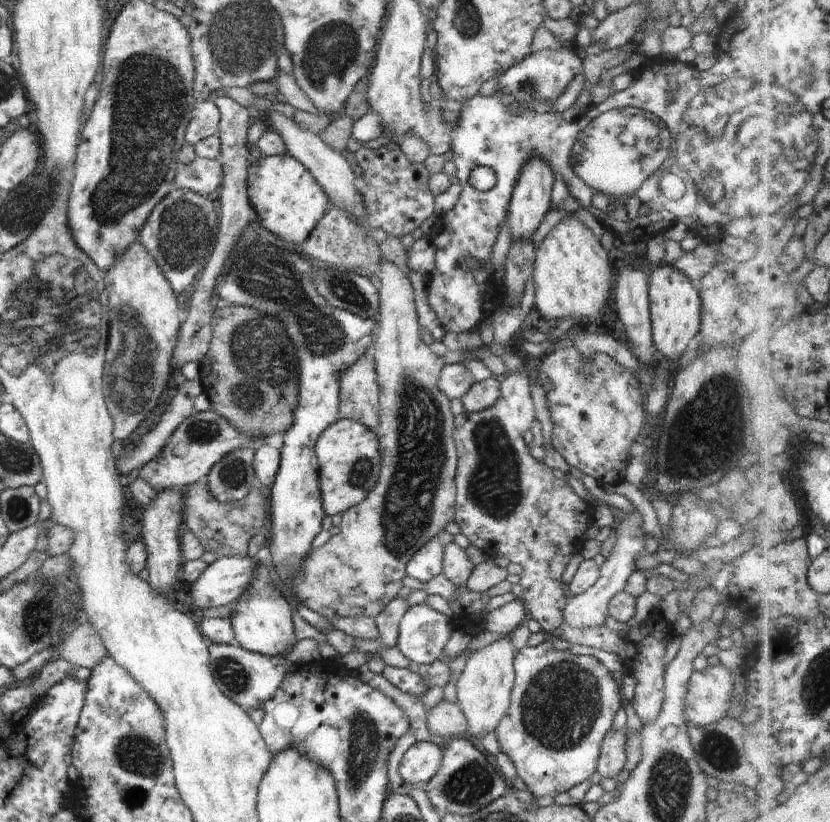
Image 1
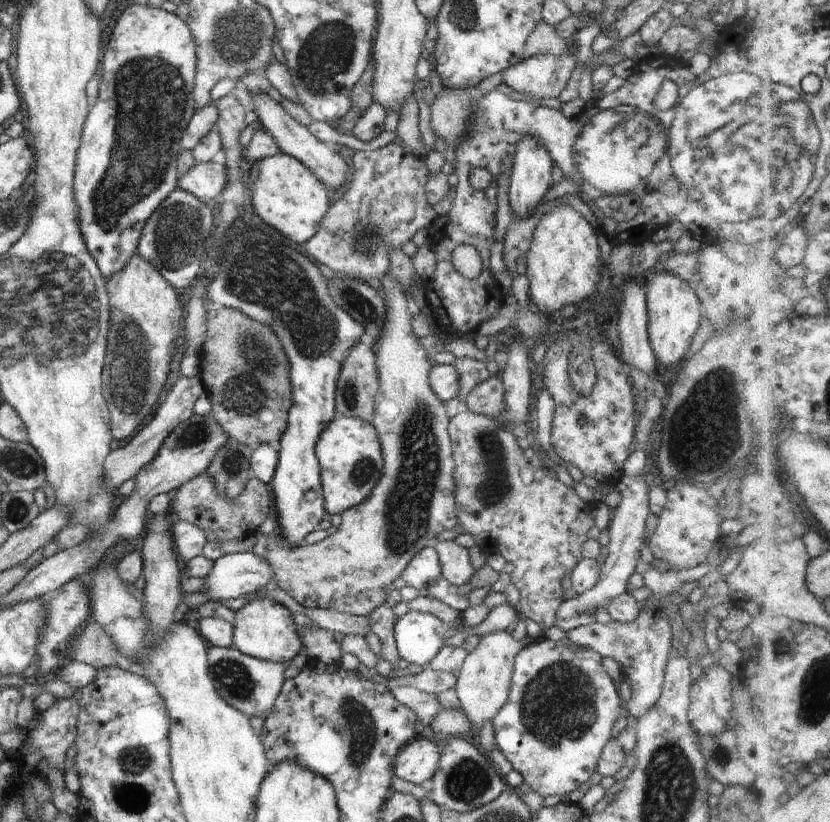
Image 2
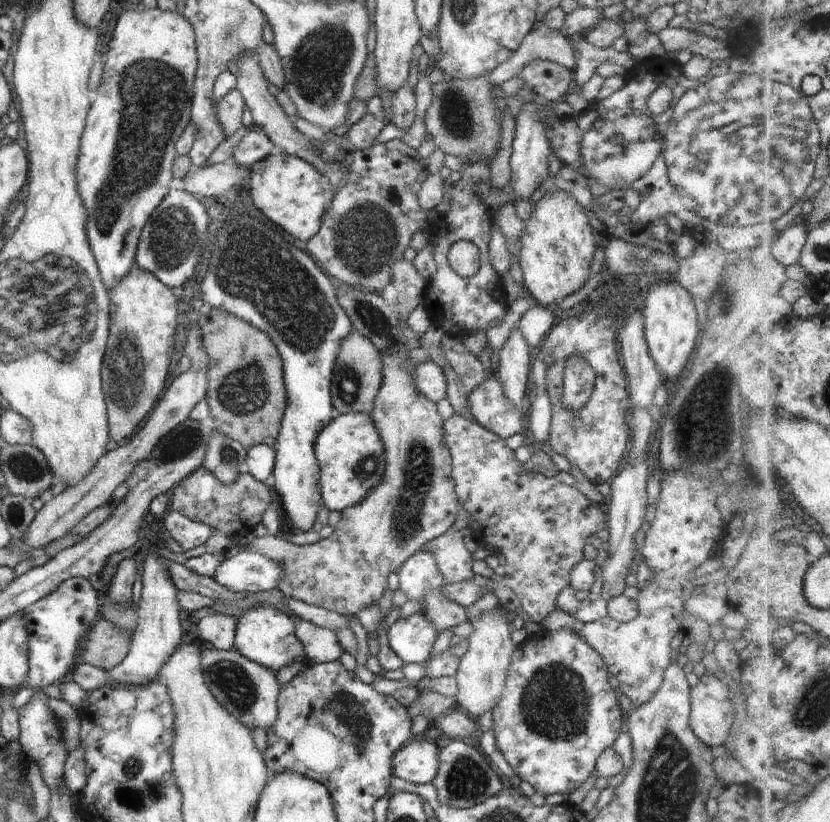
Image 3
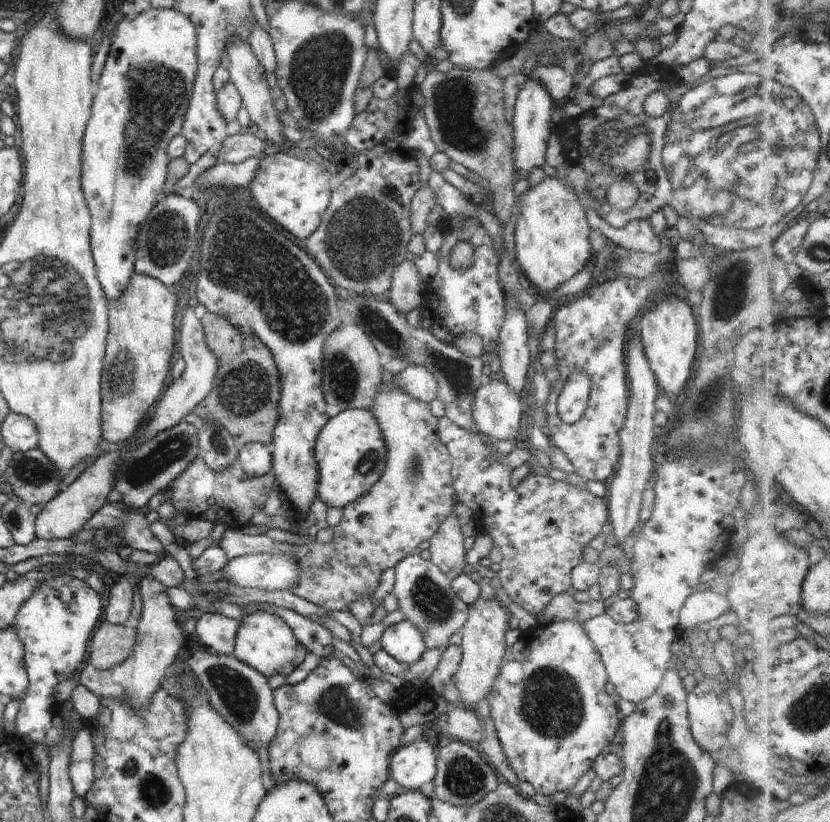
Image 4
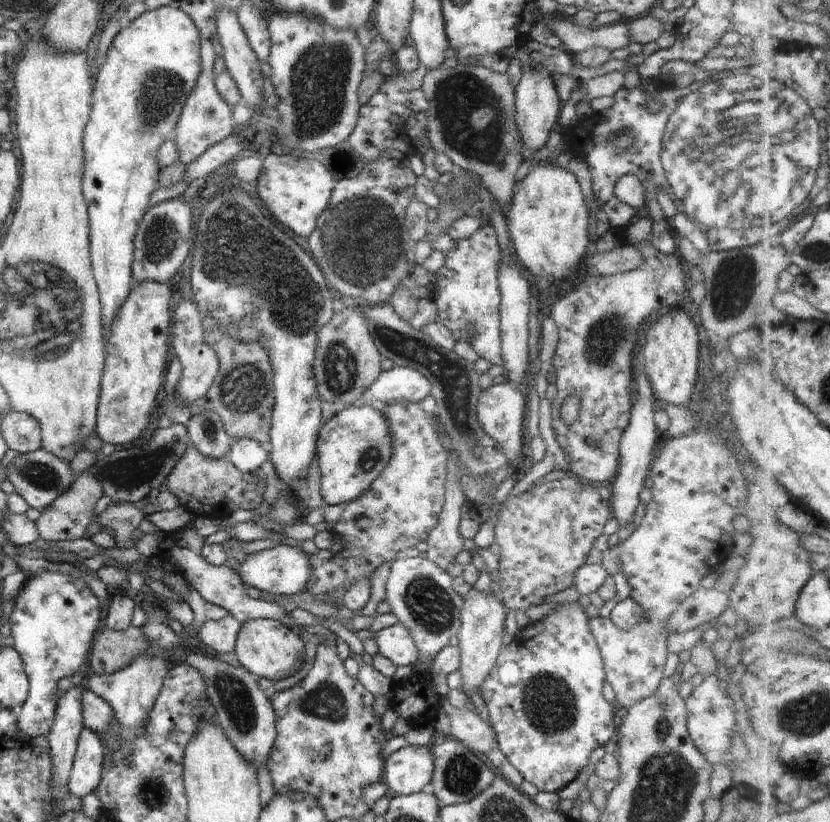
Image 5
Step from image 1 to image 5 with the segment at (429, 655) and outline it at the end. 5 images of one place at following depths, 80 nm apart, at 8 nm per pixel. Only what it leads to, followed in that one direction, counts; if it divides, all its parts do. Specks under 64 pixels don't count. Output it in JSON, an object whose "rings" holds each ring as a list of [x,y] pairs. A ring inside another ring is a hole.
{"rings":[[[402,624],[376,631],[374,636],[382,656],[391,660],[397,667],[414,665],[419,658],[417,644],[414,642],[408,628]]]}

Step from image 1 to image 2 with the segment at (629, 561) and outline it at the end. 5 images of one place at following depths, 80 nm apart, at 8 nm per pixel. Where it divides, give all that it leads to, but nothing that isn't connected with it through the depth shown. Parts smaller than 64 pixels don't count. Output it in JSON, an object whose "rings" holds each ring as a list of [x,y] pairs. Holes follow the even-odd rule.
{"rings":[[[644,475],[637,477],[623,477],[614,484],[616,491],[620,493],[621,503],[616,509],[612,510],[609,522],[610,542],[608,550],[613,555],[608,561],[602,575],[600,575],[596,586],[590,590],[580,593],[576,598],[571,598],[560,605],[556,615],[555,625],[558,628],[568,632],[572,629],[577,629],[582,625],[589,625],[597,621],[597,610],[600,607],[605,607],[610,600],[615,596],[620,596],[627,592],[628,579],[634,573],[636,563],[640,560],[640,551],[644,546],[644,538],[646,535],[646,519],[649,514],[649,487],[646,484]]]}

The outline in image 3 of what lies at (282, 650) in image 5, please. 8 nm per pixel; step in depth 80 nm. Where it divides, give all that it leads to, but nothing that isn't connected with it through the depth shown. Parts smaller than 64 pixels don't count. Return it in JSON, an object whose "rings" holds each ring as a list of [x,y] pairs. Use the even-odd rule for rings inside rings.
{"rings":[[[254,605],[235,619],[237,627],[233,648],[248,660],[278,672],[293,662],[307,659],[304,646],[297,639],[293,620],[286,612],[270,605]]]}

